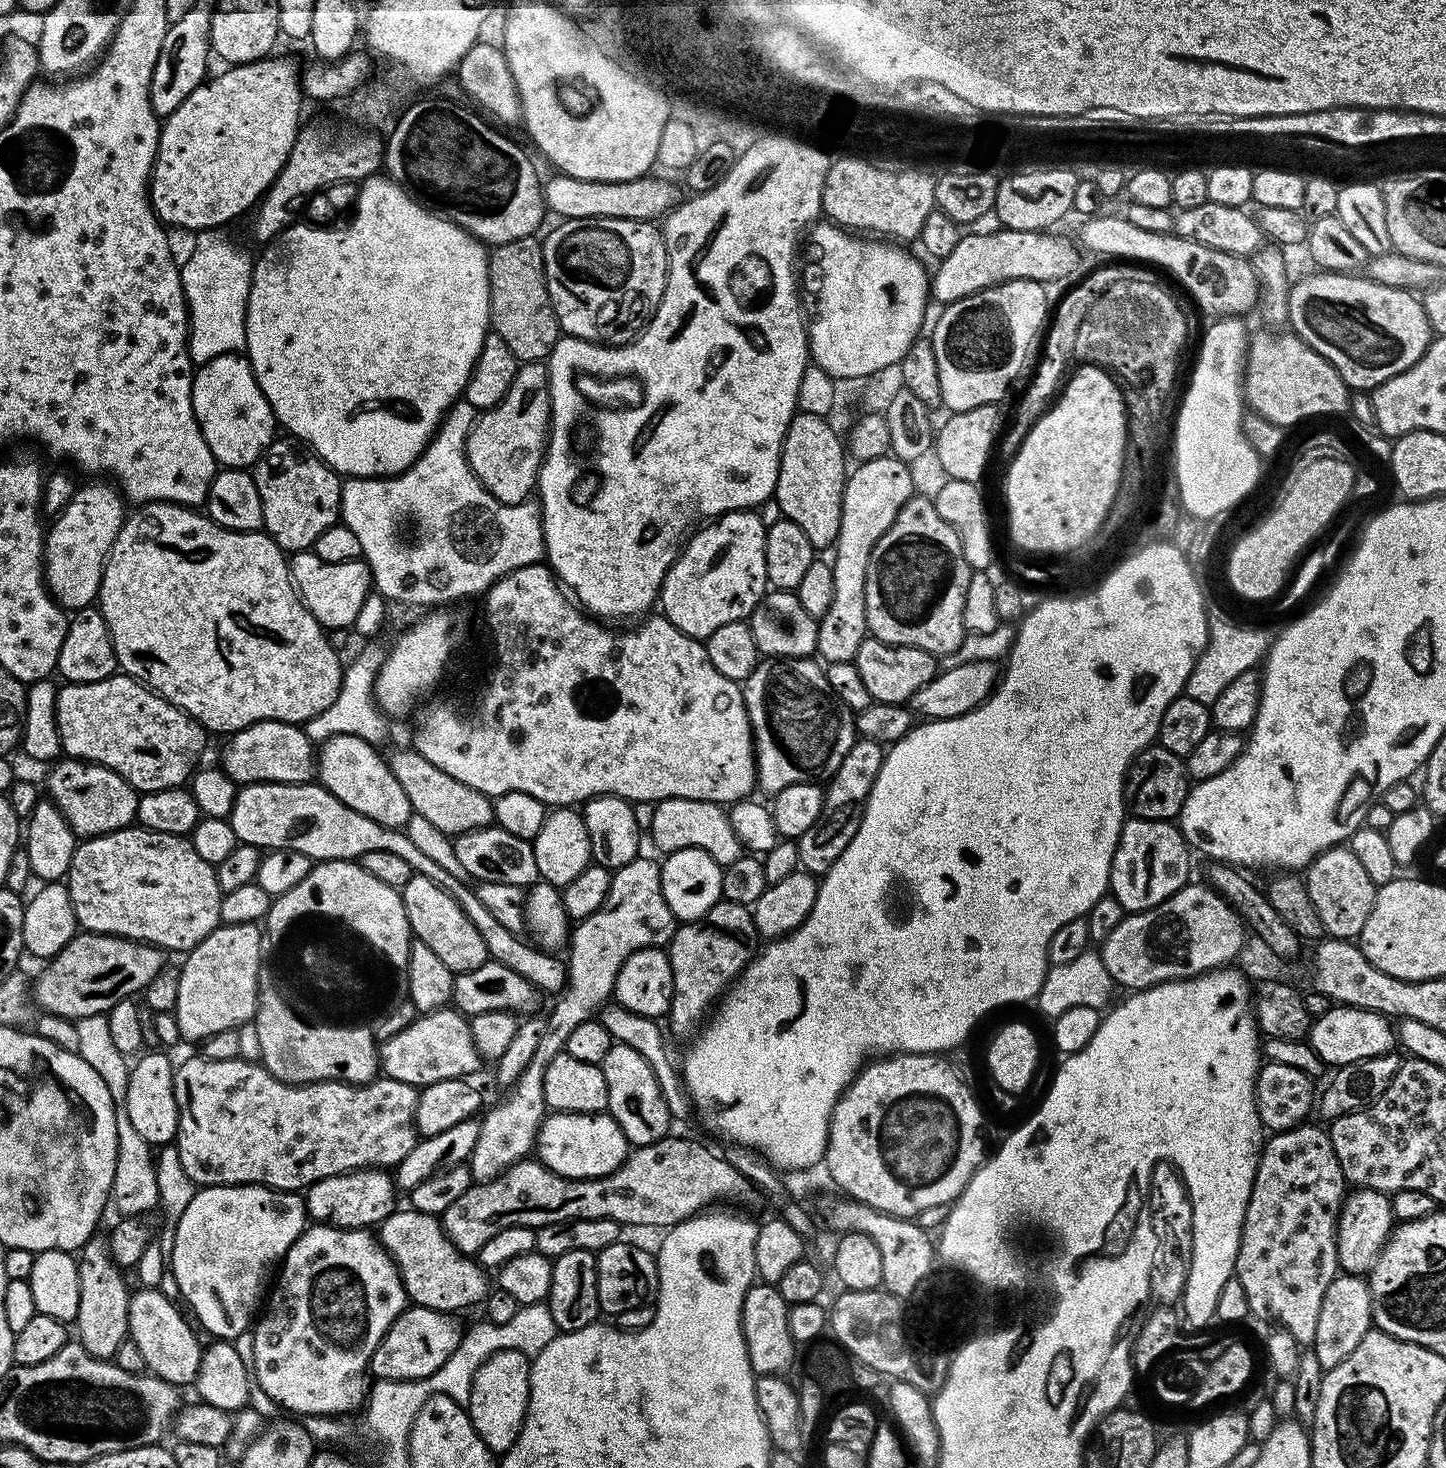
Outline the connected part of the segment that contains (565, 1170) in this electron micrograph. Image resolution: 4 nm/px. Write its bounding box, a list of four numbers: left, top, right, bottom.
[535,1111,630,1180]

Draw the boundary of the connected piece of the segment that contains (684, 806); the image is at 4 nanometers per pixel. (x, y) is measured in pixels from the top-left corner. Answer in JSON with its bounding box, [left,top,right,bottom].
[650,798,742,866]

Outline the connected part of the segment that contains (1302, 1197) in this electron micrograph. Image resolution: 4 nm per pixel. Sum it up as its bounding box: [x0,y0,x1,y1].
[1234,1124,1348,1345]

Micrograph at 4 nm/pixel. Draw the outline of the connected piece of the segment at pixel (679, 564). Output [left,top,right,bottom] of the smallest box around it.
[658,510,769,641]

